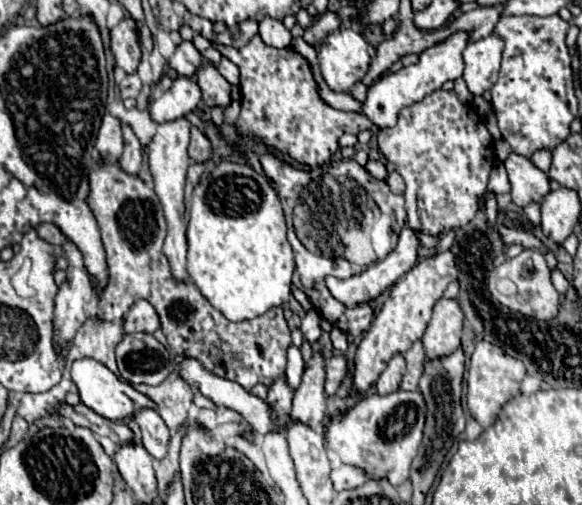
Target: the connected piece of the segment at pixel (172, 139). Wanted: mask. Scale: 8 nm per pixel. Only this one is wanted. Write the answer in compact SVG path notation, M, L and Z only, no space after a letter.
M178 118L174 122L158 124L156 134L148 146L148 162L150 174L154 178L154 192L164 208L164 216L168 222L168 236L164 242L164 254L172 266L172 272L178 280L188 280L186 274L186 222L184 222L184 180L186 170L190 166L188 142L190 142L190 122L186 118Z

